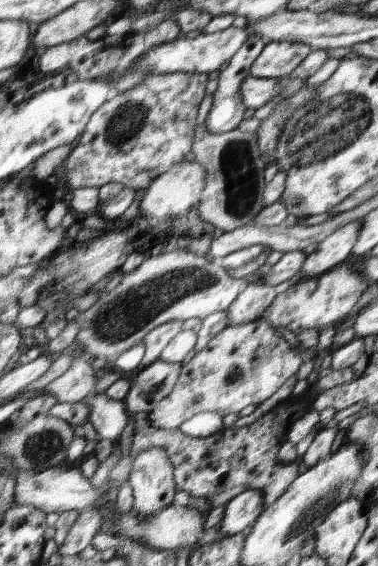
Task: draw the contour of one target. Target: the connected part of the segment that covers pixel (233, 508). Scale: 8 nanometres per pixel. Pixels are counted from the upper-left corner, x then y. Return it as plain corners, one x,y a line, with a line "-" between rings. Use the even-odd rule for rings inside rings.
247,489
233,497
224,508
218,526
219,534
230,536
242,532
249,525
252,526
261,515
264,503
262,492
258,489

